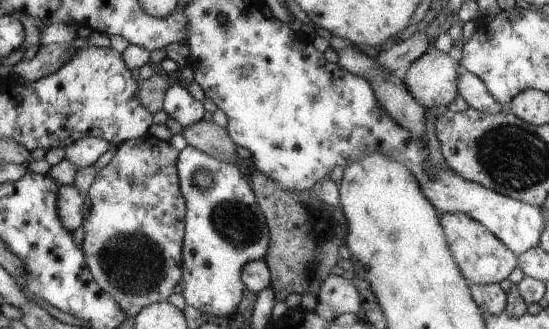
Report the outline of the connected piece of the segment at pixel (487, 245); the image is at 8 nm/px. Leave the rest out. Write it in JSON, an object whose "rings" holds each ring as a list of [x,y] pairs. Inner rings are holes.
{"rings":[[[443,214],[440,215],[440,222],[444,227],[454,260],[470,284],[499,284],[518,266],[518,255],[467,214]]]}

